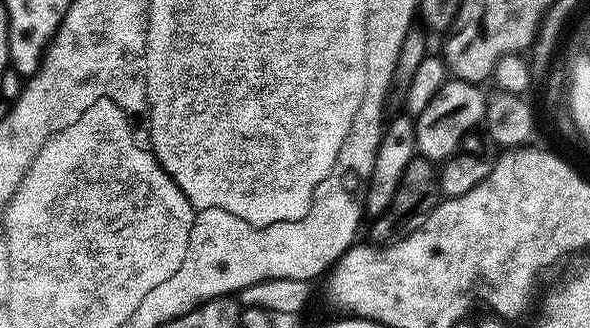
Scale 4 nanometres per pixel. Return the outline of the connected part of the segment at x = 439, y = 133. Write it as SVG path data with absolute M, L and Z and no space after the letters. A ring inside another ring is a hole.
M462 78L446 80L435 96L415 116L413 131L417 137L417 154L428 158L434 164L444 163L462 149L461 141L472 132L476 126L480 127L485 120L486 95L481 95L482 87L472 82L464 82Z

